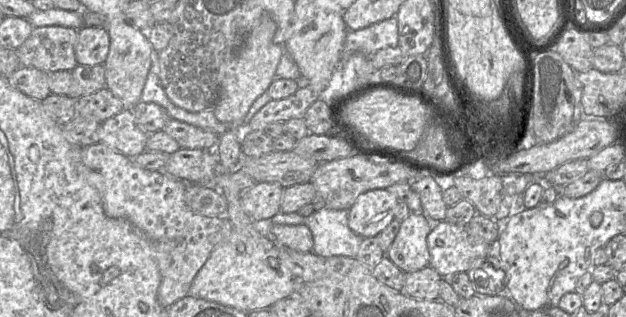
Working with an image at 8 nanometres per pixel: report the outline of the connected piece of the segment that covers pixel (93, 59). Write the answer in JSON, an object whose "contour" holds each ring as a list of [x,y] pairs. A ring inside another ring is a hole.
{"contour":[[[84,26],[78,30],[75,47],[77,63],[98,65],[105,62],[110,47],[110,36],[104,27]]]}

